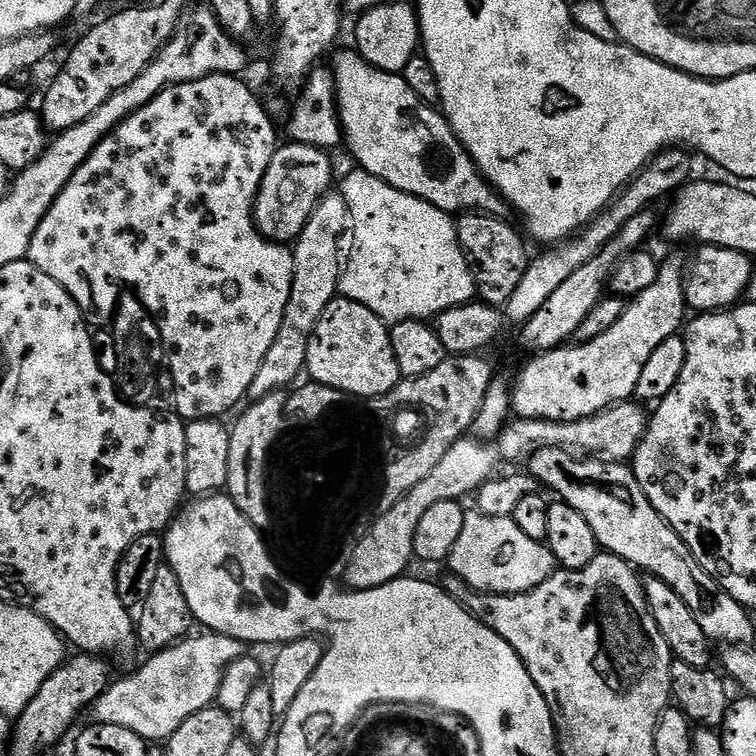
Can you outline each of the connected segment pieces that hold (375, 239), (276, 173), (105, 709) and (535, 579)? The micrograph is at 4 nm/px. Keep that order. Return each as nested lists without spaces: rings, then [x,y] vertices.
[[[355,171],[342,187],[352,215],[354,246],[340,276],[339,295],[366,306],[389,326],[407,320],[428,322],[454,306],[473,303],[476,280],[460,246],[456,220],[422,198],[394,190],[374,174]]]
[[[293,142],[286,144],[285,148],[284,145],[277,147],[276,153],[270,158],[270,166],[266,166],[252,217],[256,229],[267,240],[288,246],[302,234],[310,214],[314,214],[333,184],[332,160],[328,157],[331,155],[325,149]]]
[[[189,635],[164,652],[149,655],[148,661],[137,672],[122,677],[117,684],[116,681],[109,683],[107,690],[92,703],[90,715],[93,717],[91,719],[97,724],[122,726],[122,730],[130,730],[146,742],[167,742],[174,734],[174,730],[178,730],[178,726],[186,722],[186,718],[198,714],[198,710],[213,707],[214,701],[219,697],[222,678],[226,670],[239,656],[245,655],[246,645],[243,640],[236,640],[233,636],[196,635]]]
[[[468,510],[464,513],[462,535],[458,537],[450,557],[450,572],[477,592],[513,596],[519,592],[529,592],[557,571],[555,560],[540,560],[540,551],[542,545],[534,542],[534,538],[526,538],[510,516],[487,516],[478,510]]]

